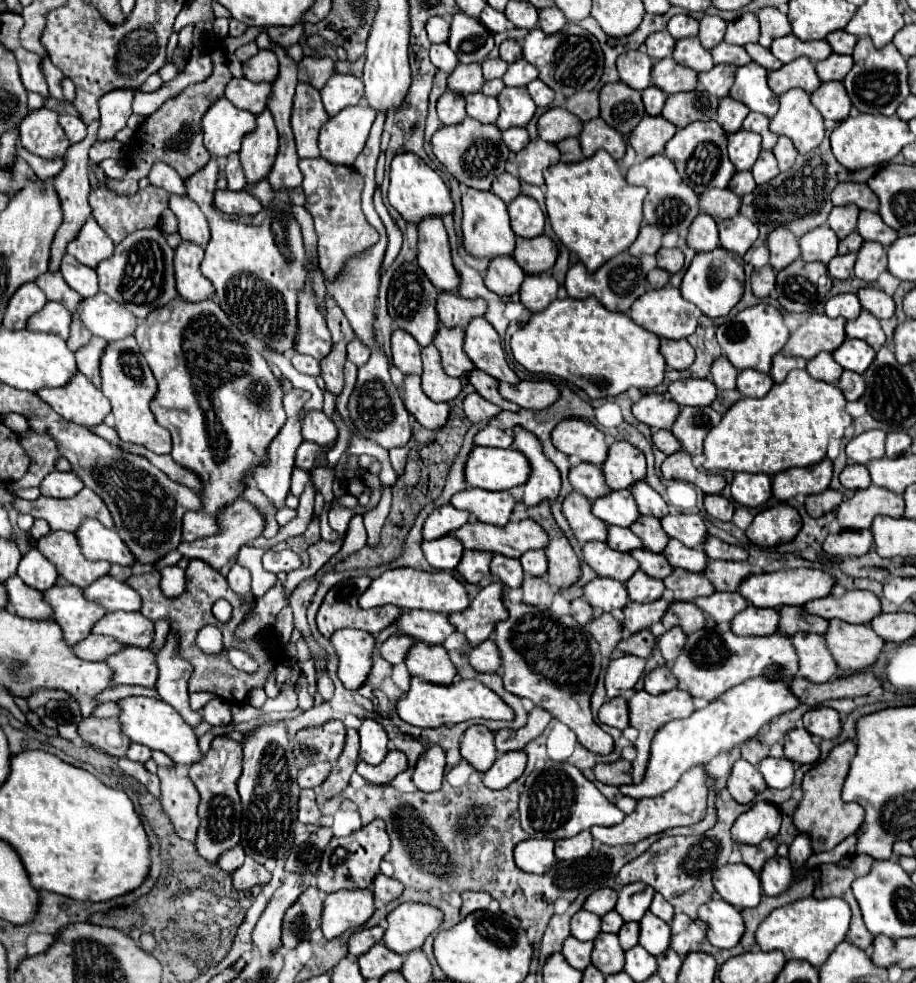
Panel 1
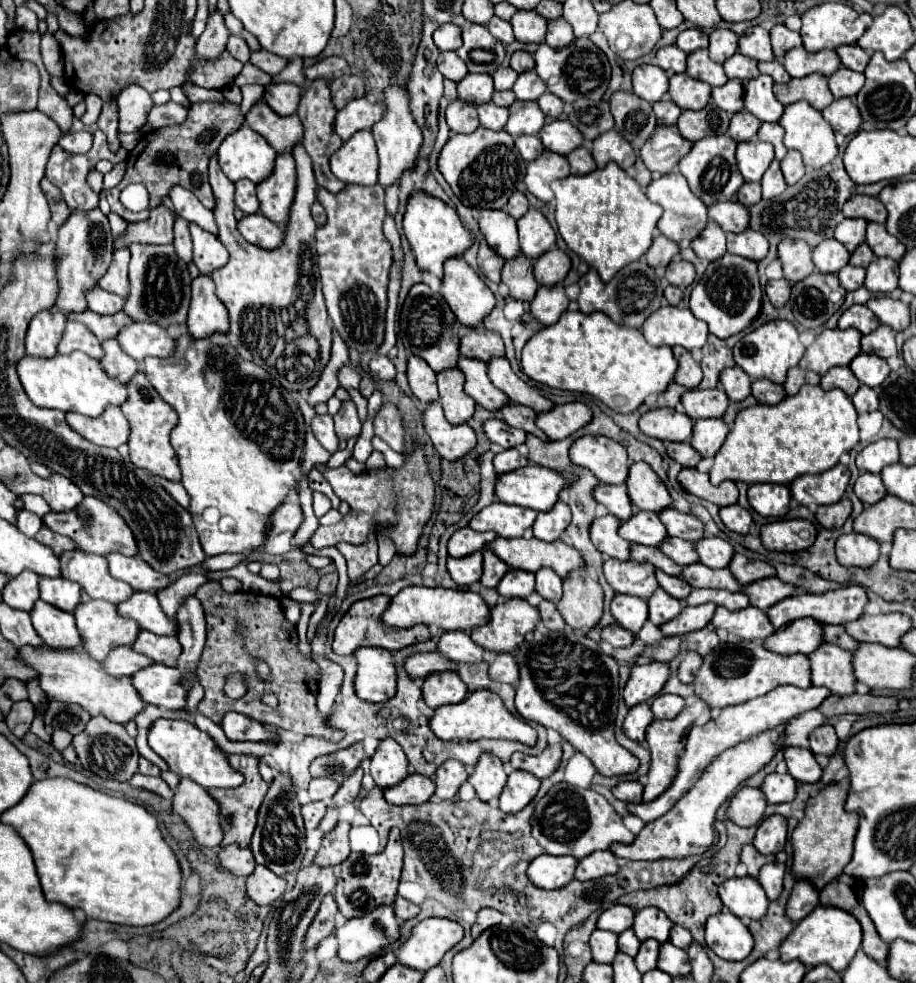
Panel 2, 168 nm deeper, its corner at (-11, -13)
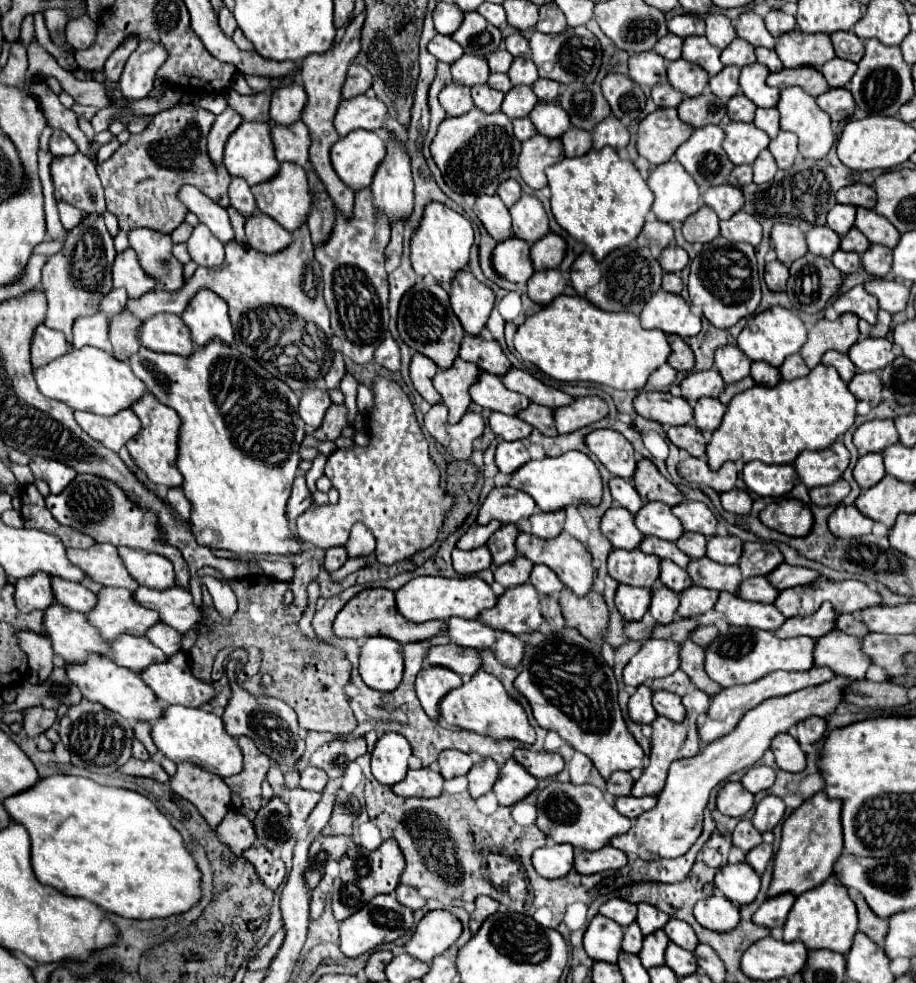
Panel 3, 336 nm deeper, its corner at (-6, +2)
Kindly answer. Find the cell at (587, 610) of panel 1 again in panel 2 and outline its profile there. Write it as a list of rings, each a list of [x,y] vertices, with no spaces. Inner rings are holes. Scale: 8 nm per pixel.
[[[612,623],[600,631],[600,637],[606,639],[612,647],[628,647],[634,641],[634,633],[626,631],[624,627]]]

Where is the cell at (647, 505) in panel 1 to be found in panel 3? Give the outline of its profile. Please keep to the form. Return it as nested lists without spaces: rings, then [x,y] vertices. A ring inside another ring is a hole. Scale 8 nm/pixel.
[[[685,500],[683,504],[677,504],[671,510],[683,522],[683,528],[687,528],[691,532],[701,532],[707,538],[717,534],[717,518],[703,502]]]

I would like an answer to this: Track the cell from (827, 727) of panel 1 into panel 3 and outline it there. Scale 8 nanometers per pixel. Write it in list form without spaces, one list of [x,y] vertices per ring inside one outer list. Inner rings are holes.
[[[809,716],[803,722],[797,724],[797,742],[799,744],[813,744],[823,740],[827,730],[827,724],[819,716]]]

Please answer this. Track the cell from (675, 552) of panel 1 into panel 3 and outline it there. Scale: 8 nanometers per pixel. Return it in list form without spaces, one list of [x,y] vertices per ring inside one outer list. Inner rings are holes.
[[[709,558],[693,560],[687,566],[687,572],[693,576],[693,582],[697,586],[713,588],[713,590],[719,590],[719,592],[727,590],[735,596],[739,594],[739,586],[743,582],[739,566],[723,566],[723,564],[709,560]]]

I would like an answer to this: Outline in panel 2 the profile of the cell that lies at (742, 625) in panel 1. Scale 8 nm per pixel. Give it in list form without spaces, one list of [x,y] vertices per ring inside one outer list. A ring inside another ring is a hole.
[[[796,619],[788,623],[788,627],[776,629],[768,639],[762,641],[762,645],[768,651],[780,653],[780,655],[792,655],[792,653],[804,653],[810,655],[816,647],[822,643],[822,627],[816,623],[816,619]]]

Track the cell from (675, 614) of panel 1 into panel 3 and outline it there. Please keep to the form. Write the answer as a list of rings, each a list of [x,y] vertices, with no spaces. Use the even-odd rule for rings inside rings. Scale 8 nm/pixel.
[[[699,626],[693,634],[691,634],[691,640],[695,644],[699,644],[701,648],[707,648],[715,638],[719,636],[719,630],[715,626]]]

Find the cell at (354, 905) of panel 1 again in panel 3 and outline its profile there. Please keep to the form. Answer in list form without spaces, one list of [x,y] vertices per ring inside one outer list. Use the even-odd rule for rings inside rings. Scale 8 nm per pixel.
[[[381,894],[381,896],[375,896],[359,912],[355,912],[355,916],[349,916],[347,920],[343,920],[343,924],[341,924],[341,950],[345,956],[357,958],[365,952],[375,950],[377,946],[381,946],[385,942],[395,942],[397,938],[411,932],[413,926],[415,926],[413,910],[403,906],[401,902],[397,902],[393,896]]]

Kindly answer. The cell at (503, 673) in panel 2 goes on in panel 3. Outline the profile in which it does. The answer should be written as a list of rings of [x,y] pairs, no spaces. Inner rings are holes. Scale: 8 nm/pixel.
[[[501,632],[497,636],[495,642],[495,658],[511,668],[517,668],[523,660],[523,652],[525,652],[525,642],[521,642],[517,636],[509,634],[509,632]]]

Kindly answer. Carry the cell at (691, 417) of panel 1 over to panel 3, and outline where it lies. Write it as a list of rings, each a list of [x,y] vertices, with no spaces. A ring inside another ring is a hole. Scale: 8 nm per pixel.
[[[701,398],[695,404],[695,426],[707,436],[707,440],[711,438],[709,434],[713,434],[725,414],[725,406],[717,400],[717,398]]]

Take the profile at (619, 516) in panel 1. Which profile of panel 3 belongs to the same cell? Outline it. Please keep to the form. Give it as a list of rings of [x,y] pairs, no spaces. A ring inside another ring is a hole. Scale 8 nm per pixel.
[[[647,502],[635,514],[635,526],[645,536],[655,536],[669,542],[677,542],[685,532],[683,524],[673,516],[671,506],[663,502]]]

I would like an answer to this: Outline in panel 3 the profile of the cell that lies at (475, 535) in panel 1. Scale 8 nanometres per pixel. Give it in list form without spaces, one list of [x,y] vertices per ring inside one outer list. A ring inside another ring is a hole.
[[[521,532],[521,534],[519,534],[519,540],[517,540],[517,550],[519,550],[525,558],[529,558],[531,562],[549,566],[549,568],[559,576],[559,580],[561,580],[569,590],[573,590],[579,598],[583,598],[583,596],[593,588],[595,568],[593,568],[591,554],[589,554],[587,546],[581,544],[579,540],[575,540],[571,534],[561,532],[555,540],[539,540],[537,536],[529,536],[529,534]]]

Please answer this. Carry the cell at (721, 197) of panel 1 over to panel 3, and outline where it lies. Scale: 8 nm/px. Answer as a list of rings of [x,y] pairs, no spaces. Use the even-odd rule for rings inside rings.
[[[723,184],[723,186],[709,188],[703,194],[703,202],[717,212],[719,220],[727,220],[743,208],[743,194],[739,188],[731,184]]]

